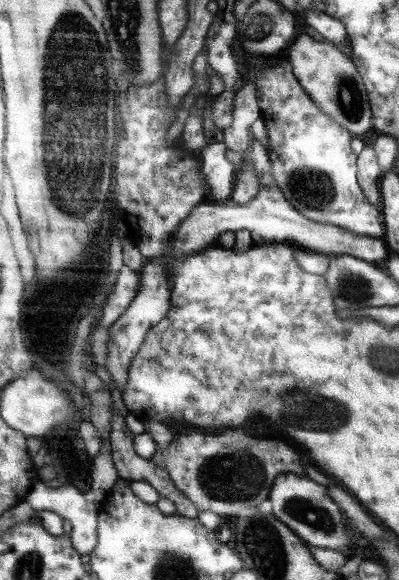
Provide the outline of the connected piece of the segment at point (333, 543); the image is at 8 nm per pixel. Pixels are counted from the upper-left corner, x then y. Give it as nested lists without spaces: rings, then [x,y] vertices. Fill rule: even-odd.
[[[282,473],[276,477],[274,486],[268,495],[273,506],[273,514],[293,530],[301,539],[313,547],[341,551],[347,547],[349,537],[343,525],[343,515],[328,493],[328,488],[323,487],[307,476],[295,473]]]

